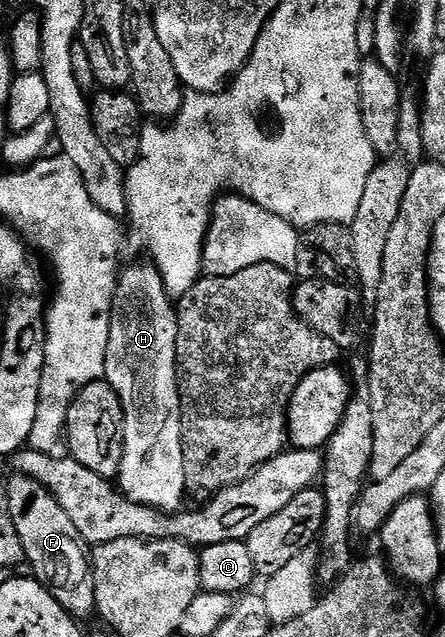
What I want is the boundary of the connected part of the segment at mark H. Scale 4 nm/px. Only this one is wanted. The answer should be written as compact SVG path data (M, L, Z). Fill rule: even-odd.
M129 265L122 268L117 278L117 295L113 299L113 306L109 312L109 342L107 343L107 355L105 356L104 380L119 395L121 406L125 412L125 421L121 425L121 433L125 436L125 446L121 456L121 469L115 478L116 484L126 497L130 497L135 503L143 503L147 507L162 509L165 513L175 513L182 508L181 500L186 500L185 476L183 475L183 443L181 442L181 396L177 390L177 310L174 298L165 290L165 280L156 265Z

